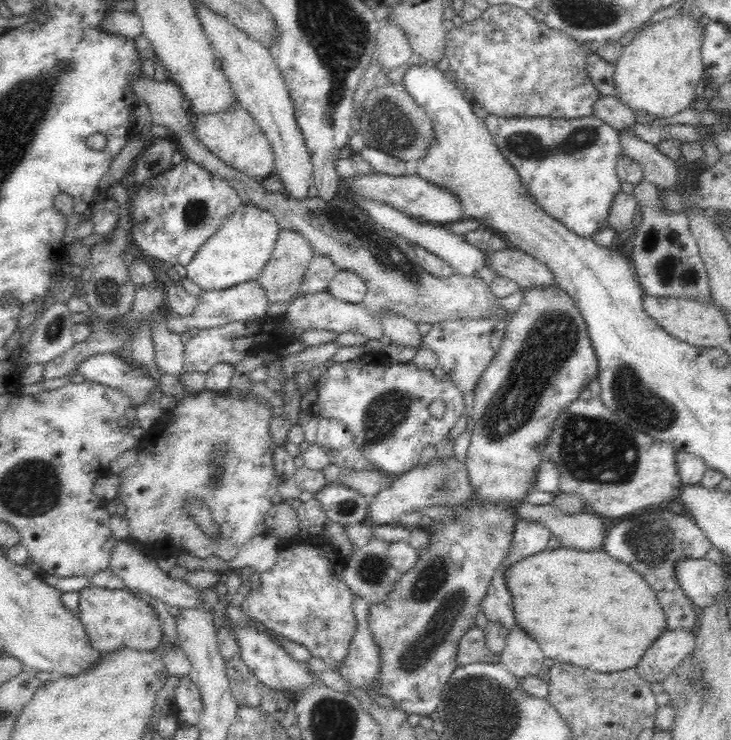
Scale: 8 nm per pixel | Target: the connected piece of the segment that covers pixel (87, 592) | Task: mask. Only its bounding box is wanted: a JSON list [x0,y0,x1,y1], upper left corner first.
[78,585,162,653]

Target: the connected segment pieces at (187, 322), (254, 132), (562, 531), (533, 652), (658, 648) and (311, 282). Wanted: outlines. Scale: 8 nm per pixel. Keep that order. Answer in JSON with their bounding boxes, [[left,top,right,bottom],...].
[[166,280,270,335],[193,101,273,181],[516,500,609,551],[500,622,544,679],[636,628,695,682],[292,254,338,301]]

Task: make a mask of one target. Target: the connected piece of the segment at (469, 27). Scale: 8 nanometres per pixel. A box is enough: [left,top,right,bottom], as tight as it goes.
[445,4,601,119]

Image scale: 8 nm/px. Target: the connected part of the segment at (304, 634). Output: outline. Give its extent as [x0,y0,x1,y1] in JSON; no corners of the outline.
[241,535,356,670]

